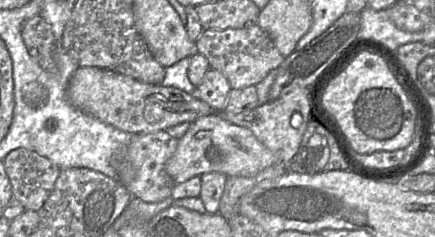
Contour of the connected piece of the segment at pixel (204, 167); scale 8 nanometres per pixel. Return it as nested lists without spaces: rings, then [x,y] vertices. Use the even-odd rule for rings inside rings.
[[[213,113],[199,117],[190,124],[187,132],[178,139],[177,149],[166,163],[166,171],[175,184],[180,184],[211,172],[228,177],[254,177],[277,162],[278,156],[263,145],[251,130],[229,123],[218,113]]]

